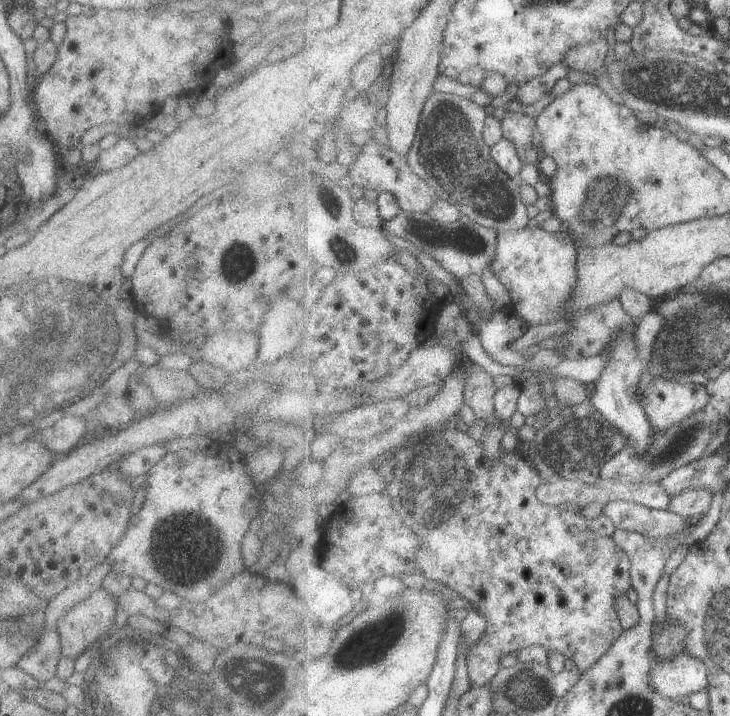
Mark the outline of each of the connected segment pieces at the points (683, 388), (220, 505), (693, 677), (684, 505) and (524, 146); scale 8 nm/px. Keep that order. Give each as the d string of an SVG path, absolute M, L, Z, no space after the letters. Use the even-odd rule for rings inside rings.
M651 378L642 387L642 401L656 431L666 432L710 402L708 388L668 378Z
M212 441L206 450L182 449L165 453L146 472L143 505L138 514L131 517L122 540L108 555L111 572L117 579L144 578L146 582L160 584L166 592L190 602L202 602L214 594L214 590L232 578L232 572L240 574L244 570L242 540L260 510L260 492L252 486L250 476L244 476L242 472L244 464L240 452L234 450L232 444Z
M682 652L676 658L654 658L653 662L650 684L666 698L691 697L699 690L709 689L710 668L696 656Z
M706 486L699 489L685 489L671 498L668 510L682 516L702 516L708 514L714 504L714 492Z
M519 112L503 115L505 138L518 146L522 162L537 165L541 162L541 151L533 145L534 134L538 132L538 119Z

